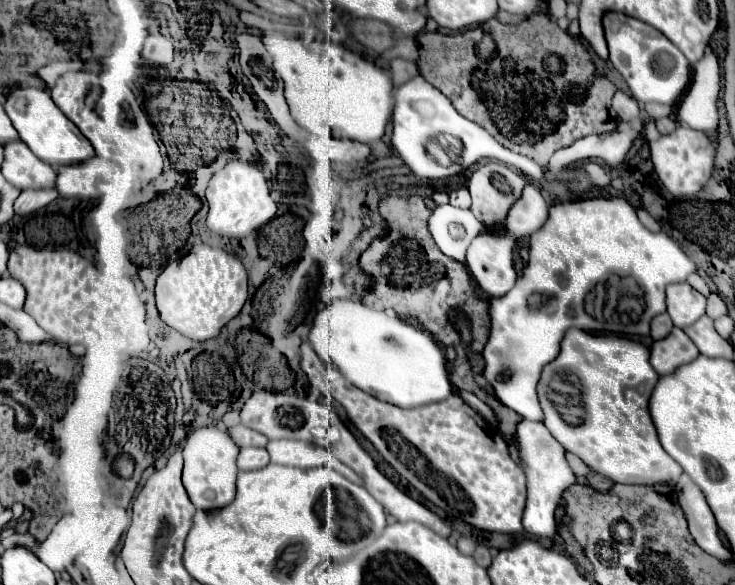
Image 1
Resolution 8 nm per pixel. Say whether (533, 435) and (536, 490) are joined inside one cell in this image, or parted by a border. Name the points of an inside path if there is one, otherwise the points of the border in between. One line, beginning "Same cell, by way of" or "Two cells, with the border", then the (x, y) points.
Same cell, by way of (542, 484)

